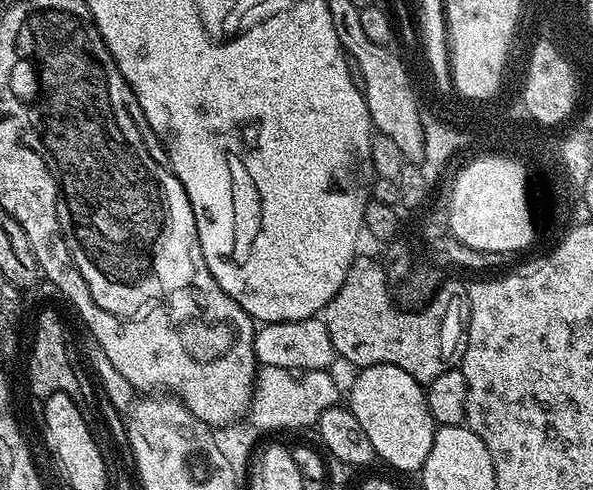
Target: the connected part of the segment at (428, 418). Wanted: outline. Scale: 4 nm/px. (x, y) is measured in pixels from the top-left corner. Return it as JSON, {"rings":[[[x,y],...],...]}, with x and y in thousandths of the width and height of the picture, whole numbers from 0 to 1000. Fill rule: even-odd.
{"rings":[[[617,745],[605,755],[594,794],[583,802],[583,827],[597,855],[604,855],[610,880],[617,880],[624,912],[631,912],[639,939],[668,957],[707,961],[715,955],[737,869],[722,837],[718,794],[710,780],[685,765],[678,749]]]}

